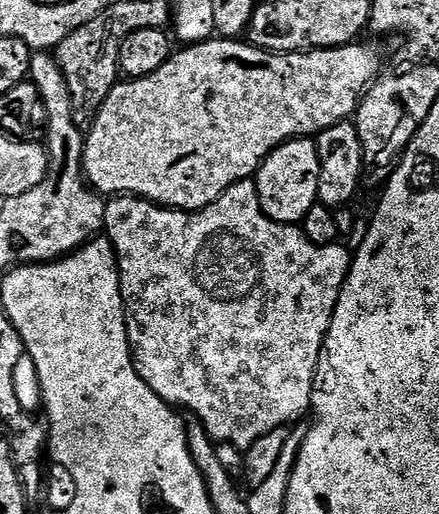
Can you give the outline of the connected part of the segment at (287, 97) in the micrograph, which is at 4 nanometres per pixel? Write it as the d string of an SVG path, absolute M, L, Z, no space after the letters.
M213 37L204 43L193 43L180 50L145 79L117 82L110 97L106 97L98 117L92 126L87 128L84 141L84 177L93 191L105 197L139 195L141 199L149 199L150 202L159 203L162 207L171 207L173 211L201 211L206 205L218 201L218 197L222 197L222 193L226 193L226 189L230 189L235 183L252 179L260 170L264 158L281 143L287 143L288 140L297 137L315 137L321 131L330 129L330 125L351 120L361 99L364 98L365 91L371 87L382 70L379 53L374 48L367 47L364 41L347 43L341 47L322 47L315 51L277 53L264 51L261 47L254 47L240 39Z

